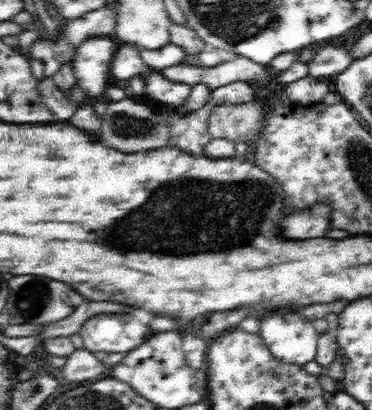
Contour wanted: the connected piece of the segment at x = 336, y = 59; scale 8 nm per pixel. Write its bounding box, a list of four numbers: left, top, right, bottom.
[307,47,353,77]

